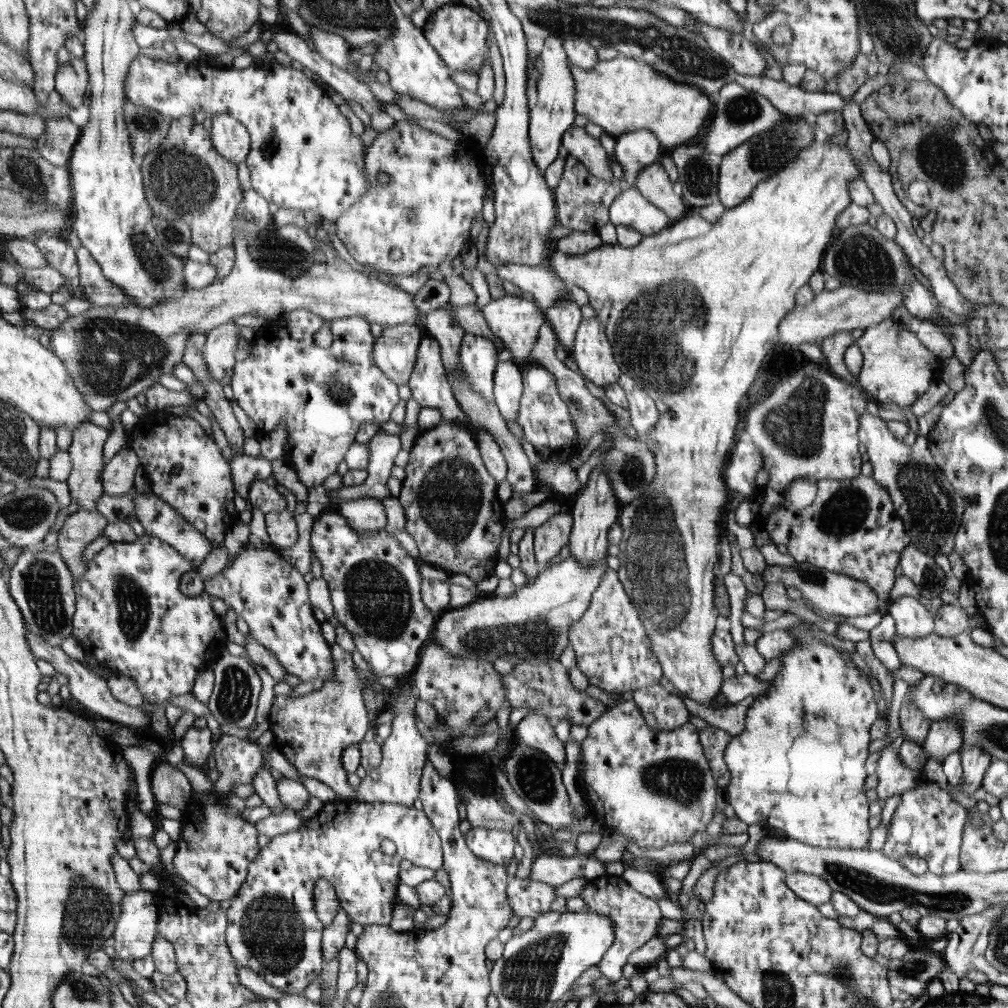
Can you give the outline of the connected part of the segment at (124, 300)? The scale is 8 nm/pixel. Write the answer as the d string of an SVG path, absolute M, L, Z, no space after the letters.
M81 246L77 248L76 252L78 263L81 264L80 285L90 303L101 307L136 305L122 288L118 288L114 282L110 282L102 274L100 265L92 258L87 248Z

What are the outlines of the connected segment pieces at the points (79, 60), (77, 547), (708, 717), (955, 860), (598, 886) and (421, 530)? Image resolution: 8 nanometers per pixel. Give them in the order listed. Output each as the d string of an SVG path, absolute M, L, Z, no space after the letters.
M70 56L70 60L66 64L59 64L55 75L55 92L64 97L72 108L80 107L84 104L83 98L89 91L89 72L87 62L82 57Z
M79 509L69 514L63 522L58 533L57 553L66 562L65 566L70 570L74 583L87 570L87 564L80 562L85 547L104 534L107 524L107 520L97 509Z
M685 695L682 700L690 714L706 720L708 725L726 730L726 732L732 735L737 735L745 729L747 710L753 704L755 697L750 696L739 704L718 707L718 709L712 709L712 707L699 704Z
M929 781L922 787L914 787L900 795L900 804L894 811L888 828L888 839L882 848L886 856L897 861L906 854L922 857L929 871L938 876L949 875L961 869L960 846L968 810L949 797L948 791Z
M604 875L589 880L579 895L590 911L610 917L614 921L614 944L597 964L600 973L610 984L622 980L622 968L628 962L628 957L637 948L644 946L652 937L657 936L658 923L664 916L664 911L658 907L656 900L637 892L621 877Z
M441 420L435 427L424 430L416 437L409 453L410 457L405 467L406 477L401 482L401 491L397 499L405 510L406 532L416 541L416 545L418 545L418 550L420 551L419 558L422 558L428 565L443 570L453 581L462 580L473 588L477 587L479 582L492 577L492 574L494 574L494 566L498 562L498 546L500 546L502 530L504 530L504 502L498 502L498 496L496 496L496 486L498 484L488 474L480 451L478 451L477 439L474 438L472 431L468 427L462 427L462 425L456 425L456 423L448 423Z

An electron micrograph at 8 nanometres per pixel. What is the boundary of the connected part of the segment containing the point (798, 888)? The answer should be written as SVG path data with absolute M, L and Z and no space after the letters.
M800 872L786 873L785 883L798 897L814 906L818 907L831 900L832 887L822 876Z

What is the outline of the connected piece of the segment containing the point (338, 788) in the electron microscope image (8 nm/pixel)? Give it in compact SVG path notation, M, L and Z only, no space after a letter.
M334 643L333 660L335 676L331 677L332 681L317 685L316 690L304 697L275 696L267 726L274 734L273 748L300 773L324 782L344 799L353 800L357 790L348 783L342 752L347 746L362 741L373 726L373 719L366 711L362 697L365 686L357 676L352 654Z

